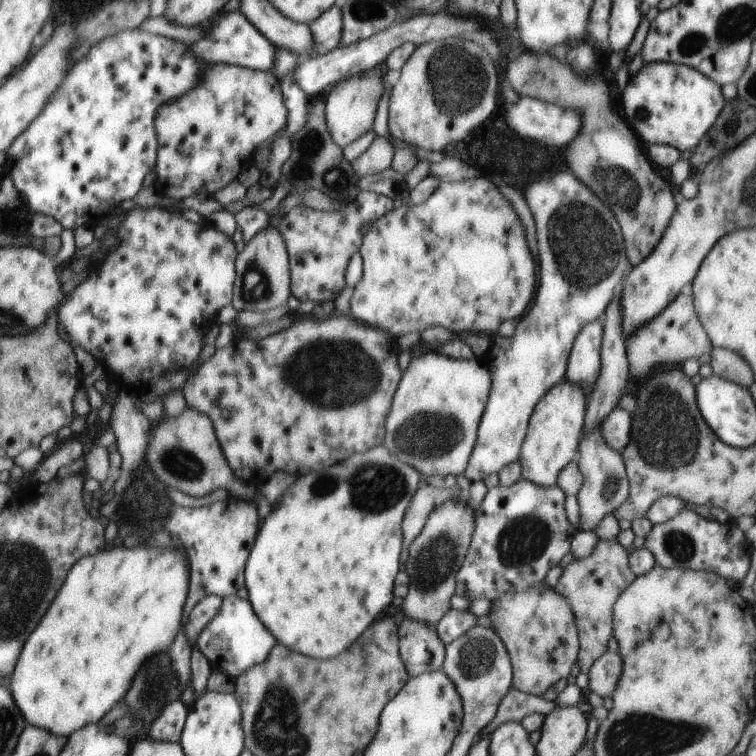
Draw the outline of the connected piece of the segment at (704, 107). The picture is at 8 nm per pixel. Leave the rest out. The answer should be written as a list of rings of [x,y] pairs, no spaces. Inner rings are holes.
[[[643,63],[628,80],[622,104],[626,122],[648,145],[672,144],[678,150],[698,145],[724,108],[722,87],[698,70],[674,63]],[[640,132],[640,134],[638,134]]]

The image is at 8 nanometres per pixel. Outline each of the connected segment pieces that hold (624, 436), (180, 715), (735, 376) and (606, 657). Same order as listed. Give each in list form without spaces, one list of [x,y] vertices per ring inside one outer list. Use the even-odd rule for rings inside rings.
[[[616,407],[611,410],[611,413],[601,424],[601,431],[605,441],[619,453],[630,442],[632,428],[631,415],[622,407]]]
[[[181,699],[172,701],[152,722],[148,729],[148,736],[159,741],[179,741],[188,715],[188,706]]]
[[[713,347],[709,363],[714,375],[728,379],[747,389],[755,381],[752,367],[733,350]]]
[[[607,651],[598,657],[588,672],[587,692],[594,692],[603,699],[612,696],[622,672],[622,657]]]

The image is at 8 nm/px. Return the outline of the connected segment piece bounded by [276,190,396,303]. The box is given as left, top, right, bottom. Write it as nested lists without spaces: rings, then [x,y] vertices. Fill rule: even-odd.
[[[361,190],[345,209],[326,212],[302,204],[289,210],[276,228],[280,231],[289,254],[291,294],[300,301],[334,302],[347,286],[345,272],[348,263],[362,246],[362,225],[375,223],[395,207],[396,202],[390,198]]]

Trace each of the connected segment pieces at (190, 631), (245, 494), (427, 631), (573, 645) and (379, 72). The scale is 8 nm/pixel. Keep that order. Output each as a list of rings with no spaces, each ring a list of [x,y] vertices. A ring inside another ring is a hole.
[[[208,595],[198,604],[189,607],[184,623],[184,632],[192,647],[197,641],[198,635],[208,626],[208,623],[218,614],[223,598],[216,595]]]
[[[188,406],[178,416],[166,415],[164,420],[151,426],[147,461],[160,482],[188,496],[202,498],[214,492],[216,488],[224,488],[229,492],[230,497],[236,500],[255,500],[258,487],[247,485],[234,474],[223,454],[212,419],[207,414]]]
[[[404,617],[397,629],[399,653],[410,677],[440,671],[445,659],[445,644],[434,625]]]
[[[545,584],[502,593],[492,601],[488,614],[492,630],[508,651],[513,668],[512,688],[542,696],[560,679],[567,679],[577,662],[579,632],[571,604]]]
[[[382,61],[374,68],[366,69],[354,76],[337,82],[325,99],[327,127],[334,142],[343,149],[350,142],[372,130],[376,107],[384,94],[384,73],[388,71],[387,64]]]

